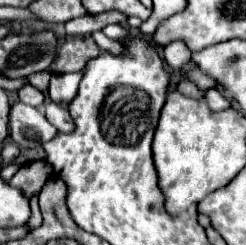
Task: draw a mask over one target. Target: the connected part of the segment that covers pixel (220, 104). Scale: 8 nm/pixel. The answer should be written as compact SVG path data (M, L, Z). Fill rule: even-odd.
M208 88L208 90L204 90L204 100L206 100L208 108L212 108L214 112L230 108L230 100L226 100L224 96L220 96L220 92L218 92L216 88Z

